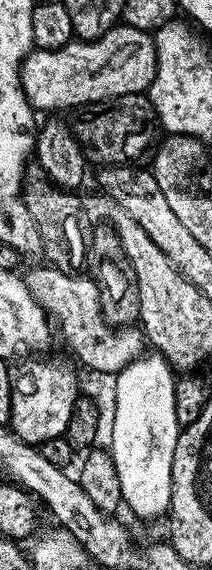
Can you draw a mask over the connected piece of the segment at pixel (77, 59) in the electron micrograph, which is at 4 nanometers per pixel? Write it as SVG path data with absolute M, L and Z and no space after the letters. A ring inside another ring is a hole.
M118 23L94 41L75 39L59 49L34 49L22 60L22 90L35 110L74 111L124 95L145 94L156 75L157 62L153 36Z

